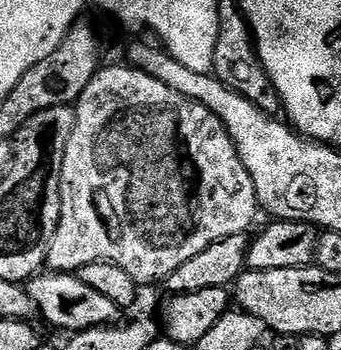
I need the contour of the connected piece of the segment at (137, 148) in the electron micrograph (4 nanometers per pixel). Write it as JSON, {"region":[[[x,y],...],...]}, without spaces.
{"region":[[[103,66],[97,70],[92,81],[88,82],[88,87],[80,93],[74,107],[74,128],[68,137],[60,169],[60,225],[46,254],[46,267],[54,273],[76,273],[84,265],[115,263],[140,285],[161,284],[172,273],[176,273],[176,269],[180,269],[184,261],[196,257],[196,253],[201,253],[203,249],[208,249],[212,241],[247,234],[251,230],[249,227],[253,225],[254,218],[260,215],[260,208],[252,177],[248,177],[248,169],[244,169],[244,161],[240,161],[240,153],[216,113],[212,113],[194,99],[176,93],[176,89],[168,89],[164,81],[156,81],[156,77],[139,71],[137,67],[125,66]]]}

